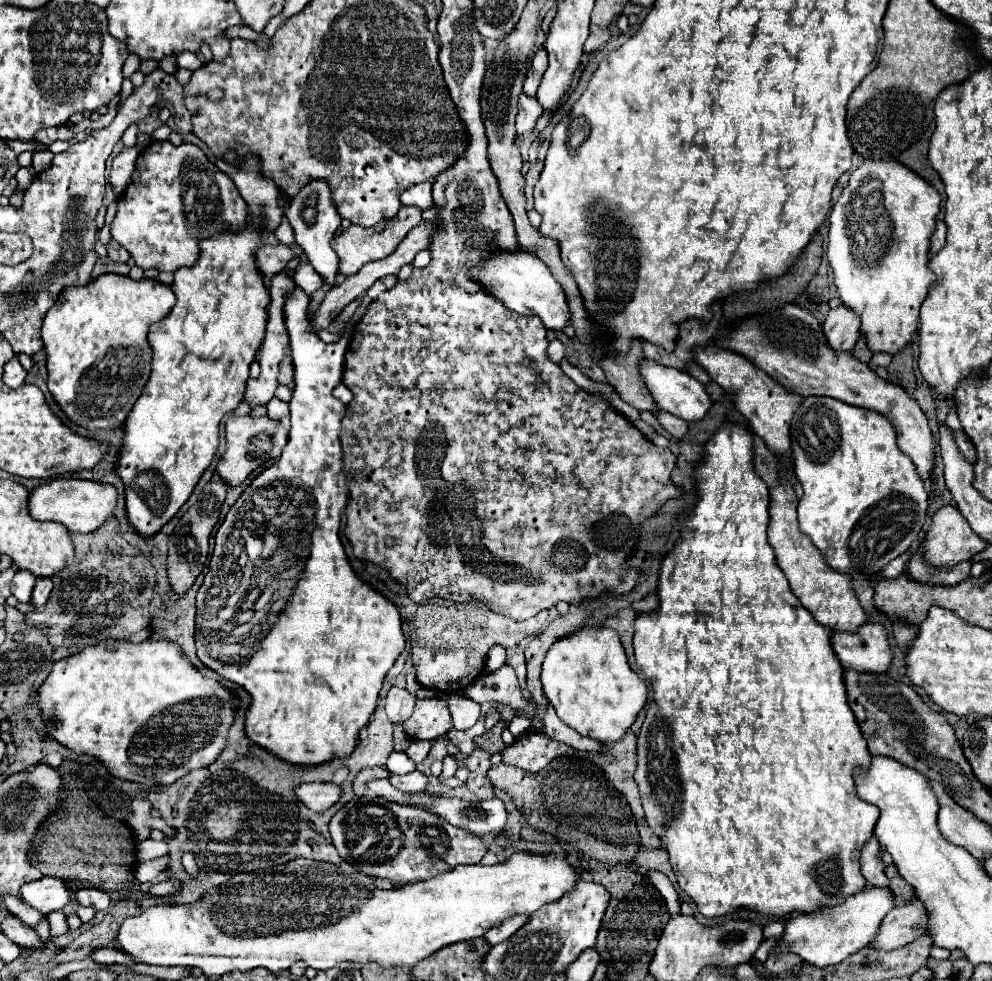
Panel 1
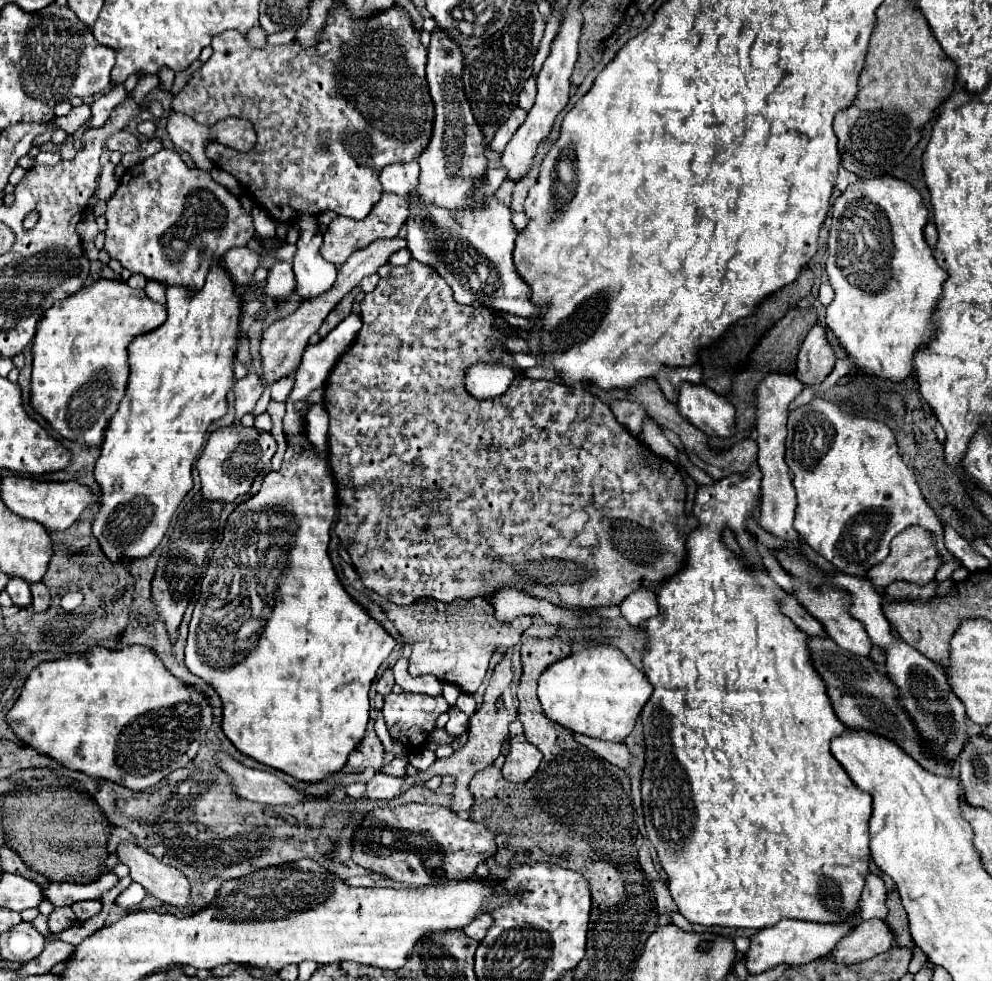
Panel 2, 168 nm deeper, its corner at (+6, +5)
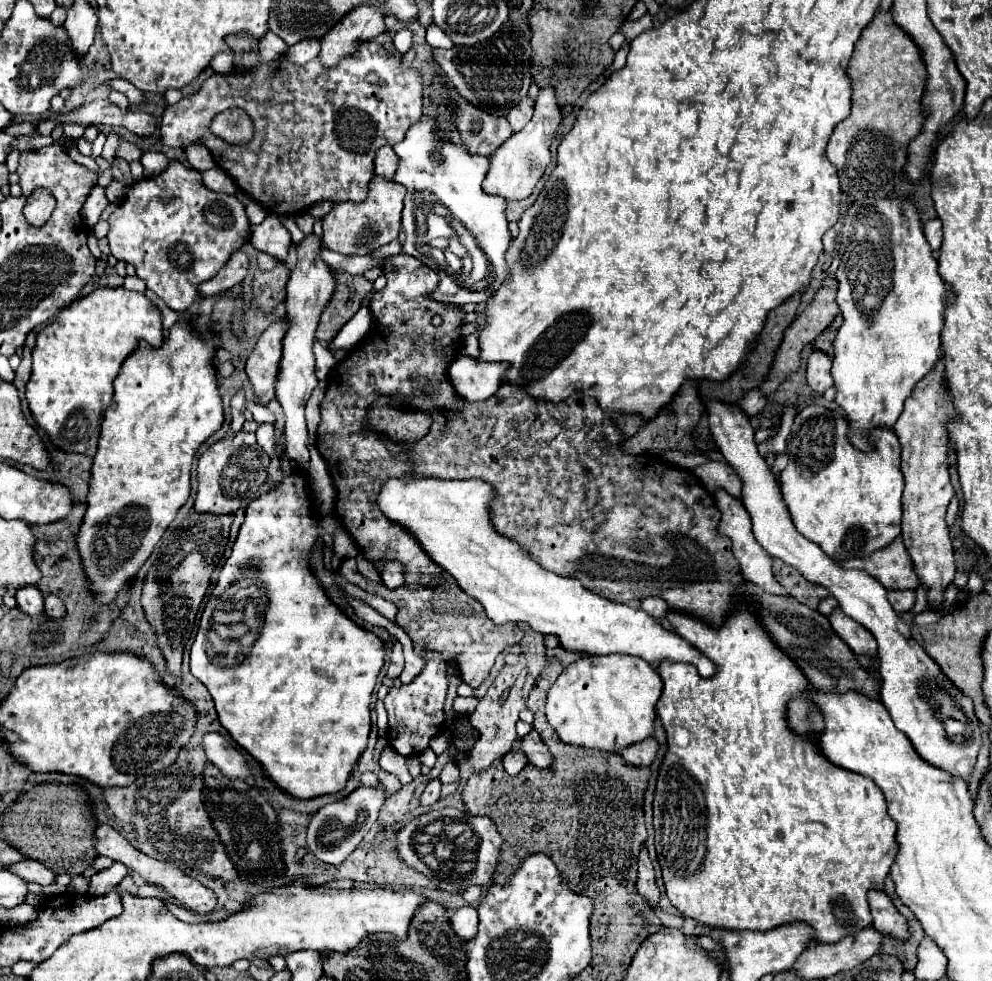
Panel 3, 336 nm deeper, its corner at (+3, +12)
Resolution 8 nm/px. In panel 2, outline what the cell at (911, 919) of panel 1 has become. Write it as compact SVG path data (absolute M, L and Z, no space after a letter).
M869 919L859 921L855 931L845 935L827 955L827 959L853 965L867 959L873 959L875 955L881 955L893 947L893 933L887 927L887 921Z

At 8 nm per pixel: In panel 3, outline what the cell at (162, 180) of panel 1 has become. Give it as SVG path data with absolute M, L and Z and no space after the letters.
M170 160L166 170L158 176L132 182L114 214L110 214L108 224L112 256L132 264L148 288L176 312L186 312L198 300L198 286L216 276L216 272L228 262L230 254L250 240L250 222L238 198L206 188L202 174L180 160Z

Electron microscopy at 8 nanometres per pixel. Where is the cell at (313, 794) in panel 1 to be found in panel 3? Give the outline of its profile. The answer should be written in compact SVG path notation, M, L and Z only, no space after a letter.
M216 732L204 736L204 750L206 750L208 760L220 772L224 772L224 776L228 776L232 780L244 780L244 782L248 782L248 778L252 778L246 758L224 736L220 736Z

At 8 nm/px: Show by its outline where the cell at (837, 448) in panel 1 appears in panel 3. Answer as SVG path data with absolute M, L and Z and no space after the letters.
M814 404L798 412L786 442L786 454L790 462L782 470L780 482L782 482L782 496L790 510L796 530L810 542L818 544L830 558L842 562L848 558L870 556L872 552L888 546L900 534L900 520L902 520L900 500L904 490L904 476L900 470L902 448L898 436L892 430L874 428L870 440L872 452L870 450L862 452L848 440L848 432L850 432L848 420L840 418L836 422L832 414L834 412Z

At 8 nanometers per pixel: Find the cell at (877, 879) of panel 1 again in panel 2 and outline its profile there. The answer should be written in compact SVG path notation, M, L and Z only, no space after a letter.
M871 873L863 887L863 895L859 903L859 917L861 919L873 919L873 917L885 919L887 917L885 899L887 899L887 893L885 893L883 881Z

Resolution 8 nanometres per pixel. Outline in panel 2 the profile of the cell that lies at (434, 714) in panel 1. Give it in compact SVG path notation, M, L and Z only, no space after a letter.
M389 693L385 695L385 703L383 703L383 715L385 715L389 735L395 741L401 741L407 751L425 745L425 741L435 729L437 717L447 709L449 709L449 703L443 697L433 699L431 695L419 695L419 693L399 693L399 695Z

